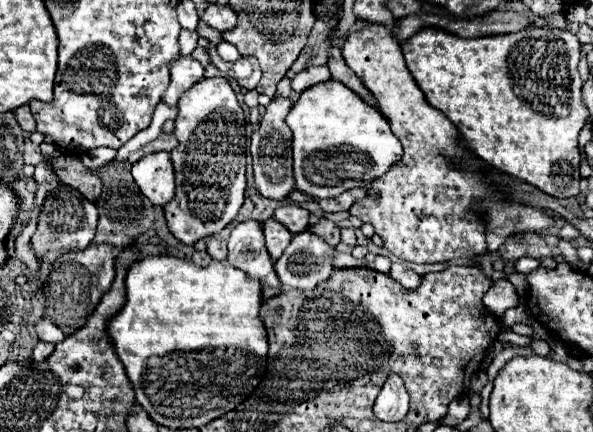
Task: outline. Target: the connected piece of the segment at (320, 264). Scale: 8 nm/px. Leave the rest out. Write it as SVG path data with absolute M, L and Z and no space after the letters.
M310 230L300 232L292 238L290 246L284 250L284 254L276 260L276 274L282 282L284 288L296 288L296 290L314 290L314 286L322 280L326 280L334 268L332 264L332 246L326 244L322 238L318 238L316 234L312 234Z

